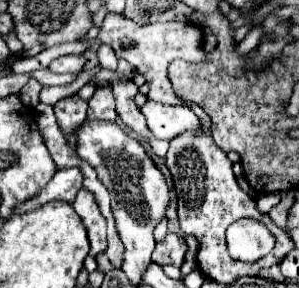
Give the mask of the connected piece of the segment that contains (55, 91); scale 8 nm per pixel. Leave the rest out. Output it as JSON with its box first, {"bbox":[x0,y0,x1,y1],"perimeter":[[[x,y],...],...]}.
{"bbox":[39,64,101,106],"perimeter":[[[98,64],[91,69],[91,71],[81,71],[76,80],[70,84],[61,86],[44,86],[39,96],[40,103],[54,106],[60,99],[78,93],[78,91],[101,69],[101,65]]]}

